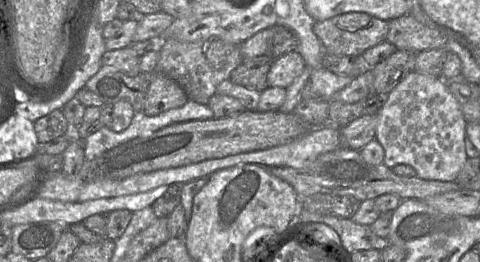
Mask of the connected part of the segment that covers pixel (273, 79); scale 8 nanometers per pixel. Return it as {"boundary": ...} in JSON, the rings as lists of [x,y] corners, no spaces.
{"boundary":[[[292,50],[275,59],[267,74],[267,84],[271,87],[287,88],[302,74],[306,63],[297,50]]]}

